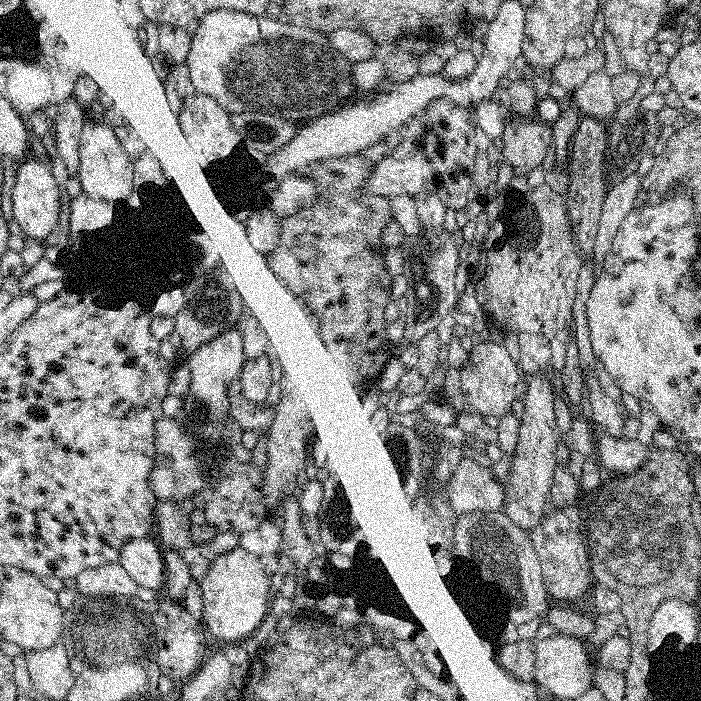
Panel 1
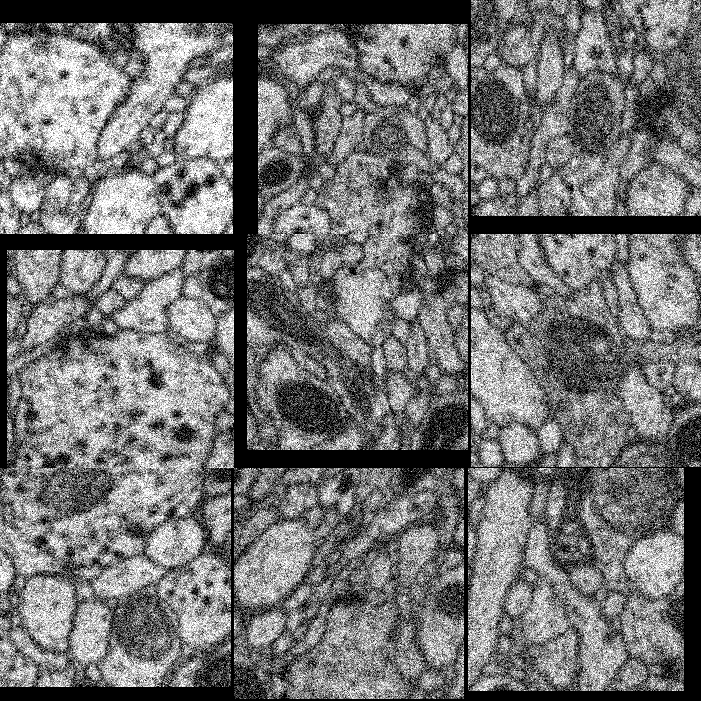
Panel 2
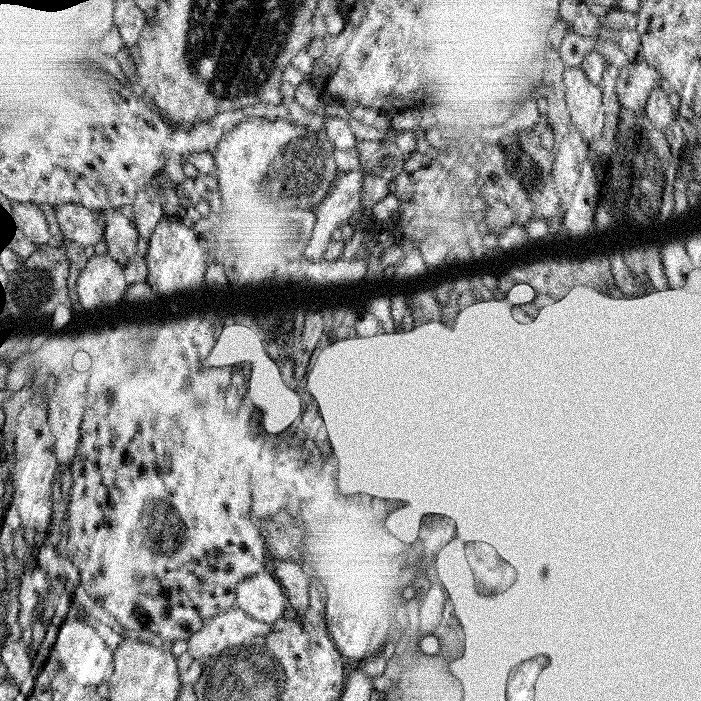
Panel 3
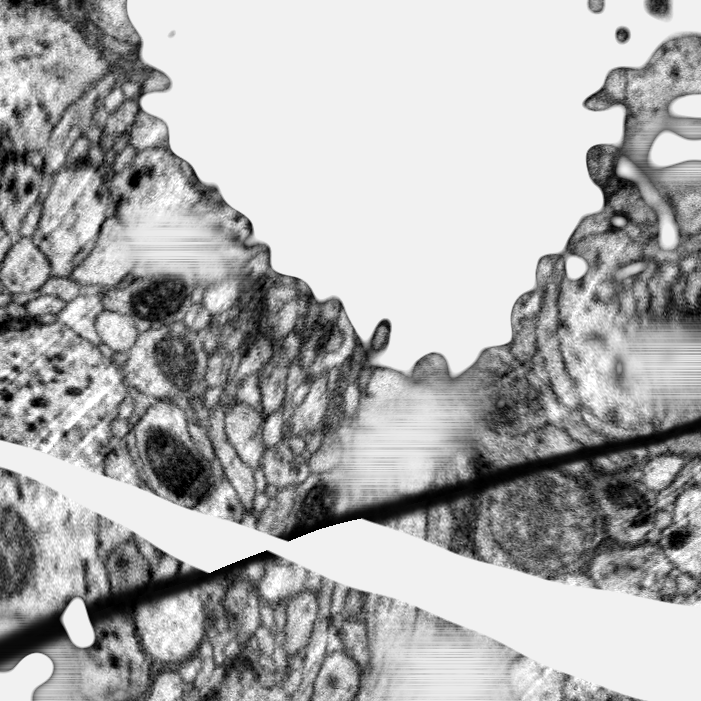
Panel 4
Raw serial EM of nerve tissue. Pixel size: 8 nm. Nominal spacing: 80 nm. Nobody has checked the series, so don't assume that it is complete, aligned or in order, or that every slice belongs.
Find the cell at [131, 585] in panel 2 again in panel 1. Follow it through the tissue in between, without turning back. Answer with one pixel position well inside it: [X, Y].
[116, 580]

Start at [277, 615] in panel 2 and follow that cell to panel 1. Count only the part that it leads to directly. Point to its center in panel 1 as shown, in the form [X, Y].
[201, 698]

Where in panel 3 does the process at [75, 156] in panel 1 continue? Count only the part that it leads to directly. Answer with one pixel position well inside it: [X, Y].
[148, 209]

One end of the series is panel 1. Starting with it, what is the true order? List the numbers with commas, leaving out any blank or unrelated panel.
1, 3, 4, 2

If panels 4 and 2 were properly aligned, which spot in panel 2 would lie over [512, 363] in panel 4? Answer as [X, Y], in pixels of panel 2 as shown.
[588, 312]

